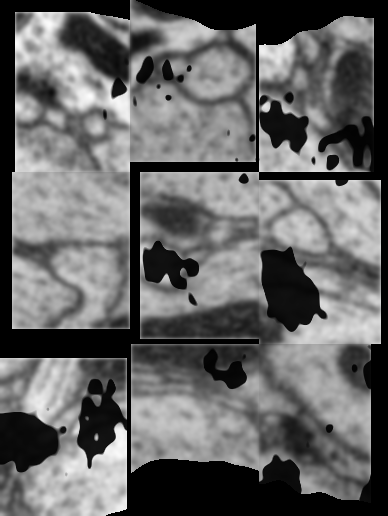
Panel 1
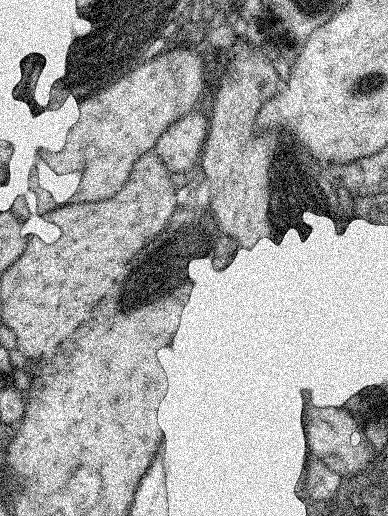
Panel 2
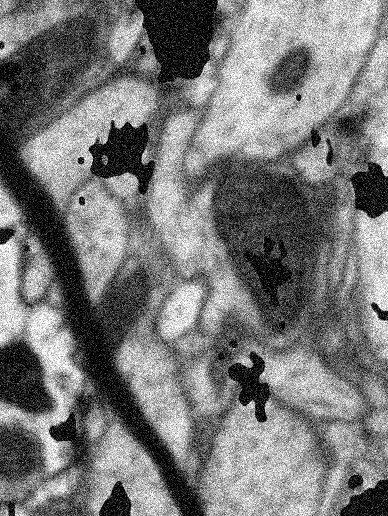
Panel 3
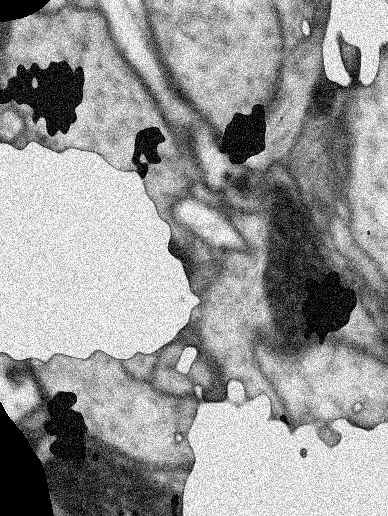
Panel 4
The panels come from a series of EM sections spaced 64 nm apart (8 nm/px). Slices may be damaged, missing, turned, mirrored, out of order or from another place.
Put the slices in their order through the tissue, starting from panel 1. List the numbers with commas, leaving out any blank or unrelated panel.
1, 3, 4, 2

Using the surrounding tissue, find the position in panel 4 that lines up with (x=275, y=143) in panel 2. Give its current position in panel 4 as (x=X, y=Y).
(x=283, y=356)

